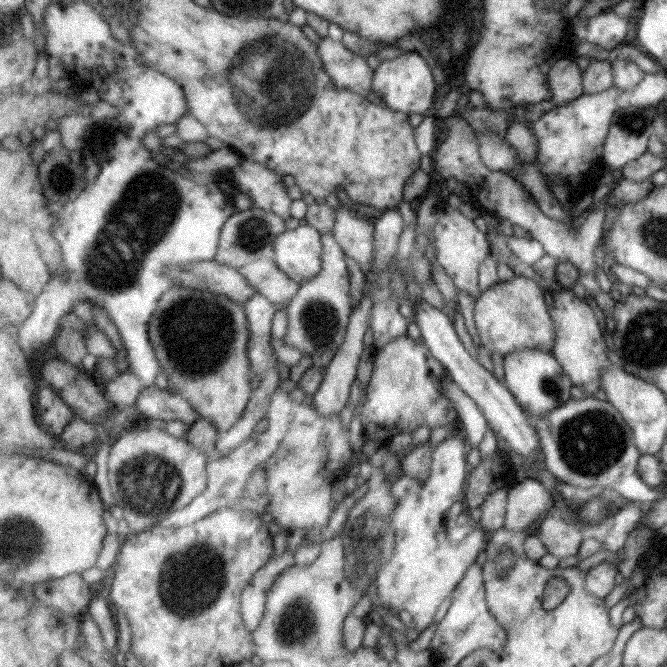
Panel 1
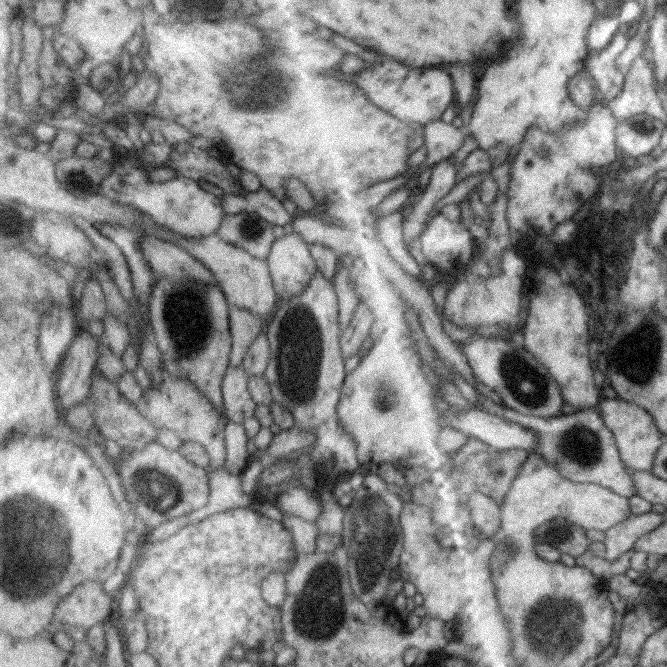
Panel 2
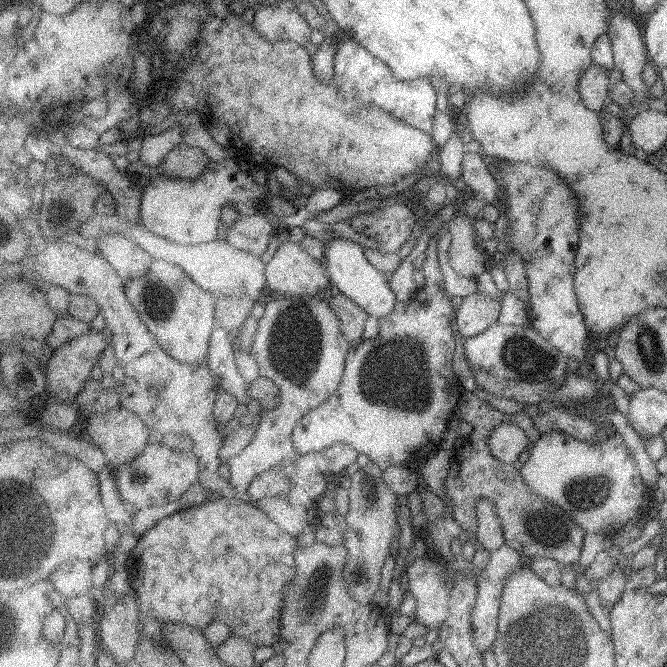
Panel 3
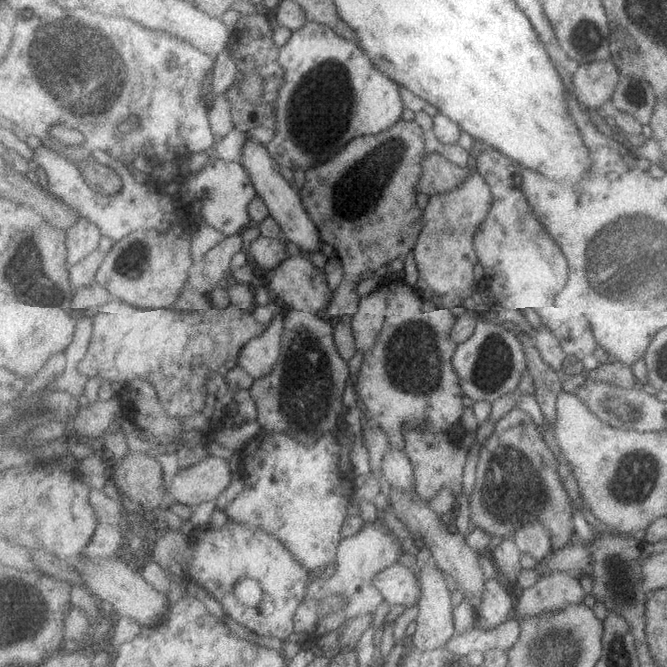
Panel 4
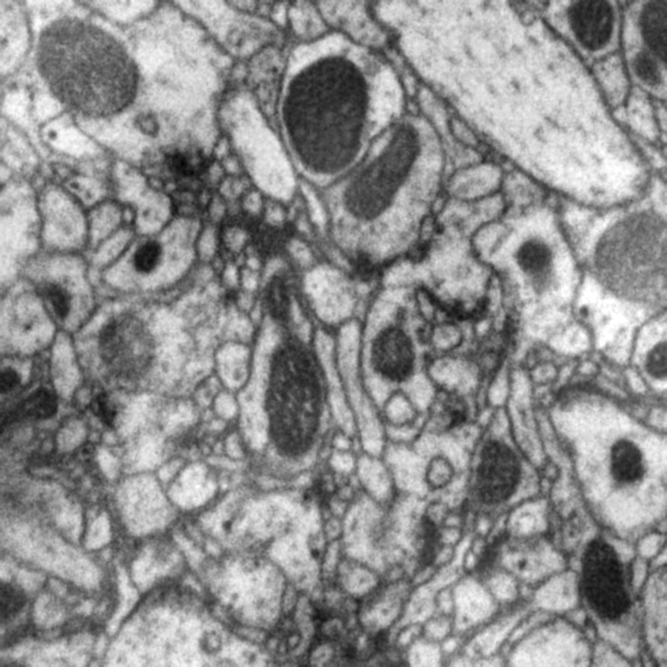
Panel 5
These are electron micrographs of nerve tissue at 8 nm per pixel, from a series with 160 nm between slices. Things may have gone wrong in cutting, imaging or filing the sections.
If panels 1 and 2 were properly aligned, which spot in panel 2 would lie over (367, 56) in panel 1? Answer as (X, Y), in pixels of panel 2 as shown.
(382, 56)

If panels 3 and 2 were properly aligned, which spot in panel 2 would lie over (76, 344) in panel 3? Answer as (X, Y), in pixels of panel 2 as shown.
(90, 330)

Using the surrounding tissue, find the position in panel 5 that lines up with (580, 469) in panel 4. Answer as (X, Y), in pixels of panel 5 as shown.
(566, 469)

